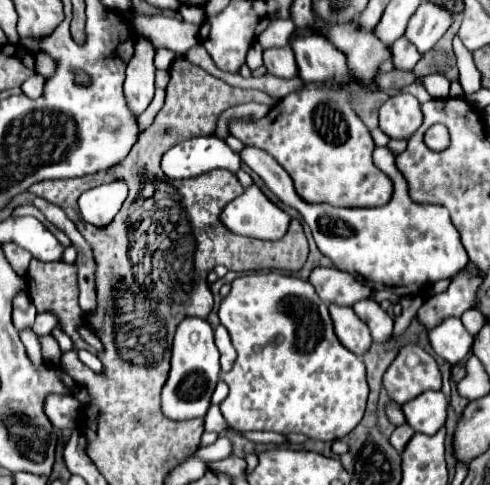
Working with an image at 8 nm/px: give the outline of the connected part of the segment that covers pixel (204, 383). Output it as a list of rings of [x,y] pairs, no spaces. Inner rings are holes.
[[[186,317],[174,335],[172,347],[172,367],[168,379],[162,389],[162,413],[172,421],[186,421],[204,417],[210,407],[210,397],[218,383],[220,363],[218,363],[218,349],[214,345],[214,331],[206,319],[200,317]],[[190,333],[198,333],[200,341],[192,343]]]

